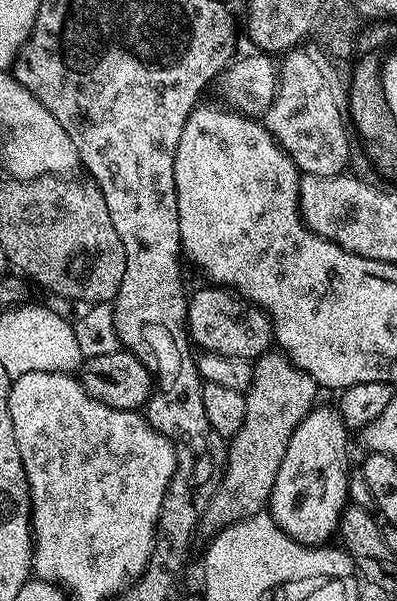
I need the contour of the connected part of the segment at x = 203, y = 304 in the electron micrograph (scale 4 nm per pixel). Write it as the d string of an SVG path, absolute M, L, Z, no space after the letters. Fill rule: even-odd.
M214 284L204 287L187 299L187 333L200 351L254 360L272 349L271 318L260 306L226 288Z

